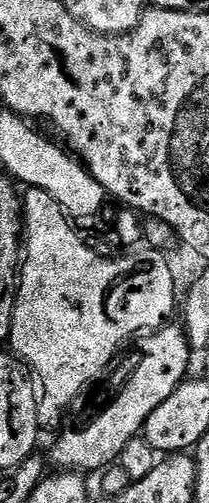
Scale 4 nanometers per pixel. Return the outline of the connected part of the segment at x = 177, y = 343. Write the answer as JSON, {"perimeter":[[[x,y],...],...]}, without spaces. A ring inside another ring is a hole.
{"perimeter":[[[167,324],[151,333],[142,346],[142,359],[122,386],[122,391],[87,424],[83,430],[62,434],[54,442],[48,458],[62,472],[102,472],[121,459],[129,442],[143,433],[148,416],[176,392],[181,382],[187,381],[186,369],[190,366],[192,351],[186,331],[181,325]],[[175,325],[175,326],[174,326]],[[54,461],[54,462],[53,462]]]}

